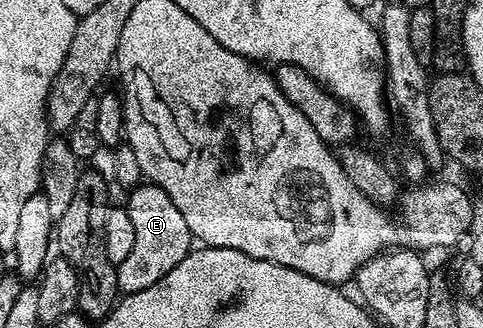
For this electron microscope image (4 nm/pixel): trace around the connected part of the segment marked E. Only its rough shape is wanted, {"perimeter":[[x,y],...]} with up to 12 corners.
{"perimeter":[[155,183],[127,192],[134,249],[121,292],[162,281],[193,250],[190,225]]}

